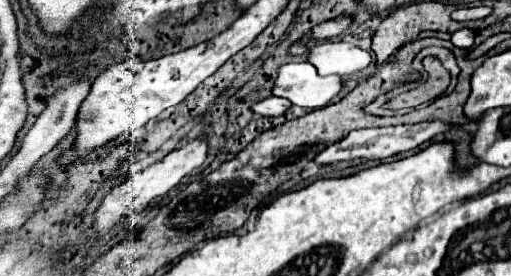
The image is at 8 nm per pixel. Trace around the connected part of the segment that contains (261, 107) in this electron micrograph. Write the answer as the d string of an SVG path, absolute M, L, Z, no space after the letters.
M266 97L264 101L258 101L250 105L250 109L262 117L280 117L288 111L290 101L284 101L282 97Z

